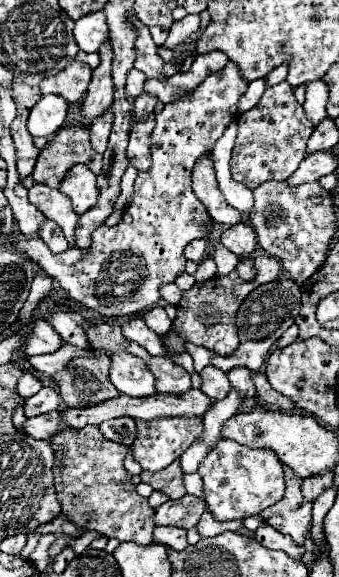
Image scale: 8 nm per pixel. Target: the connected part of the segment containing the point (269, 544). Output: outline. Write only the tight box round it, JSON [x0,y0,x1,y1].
[254,524,304,560]

